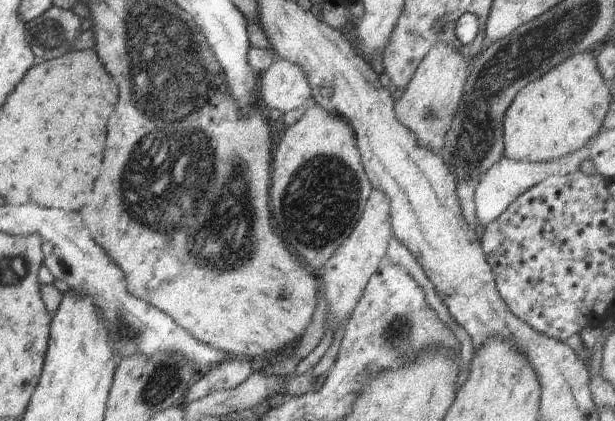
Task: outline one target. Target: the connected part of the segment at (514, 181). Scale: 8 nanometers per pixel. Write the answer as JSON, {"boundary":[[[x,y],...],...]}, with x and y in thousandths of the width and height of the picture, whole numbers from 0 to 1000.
{"boundary":[[[954,344],[940,359],[920,366],[907,378],[885,387],[849,387],[828,378],[821,371],[807,385],[795,404],[784,416],[771,458],[771,482],[776,527],[785,539],[821,504],[821,496],[844,470],[857,449],[867,447],[872,437],[883,432],[891,418],[919,418],[943,404],[951,378],[958,378],[958,352]]]}

